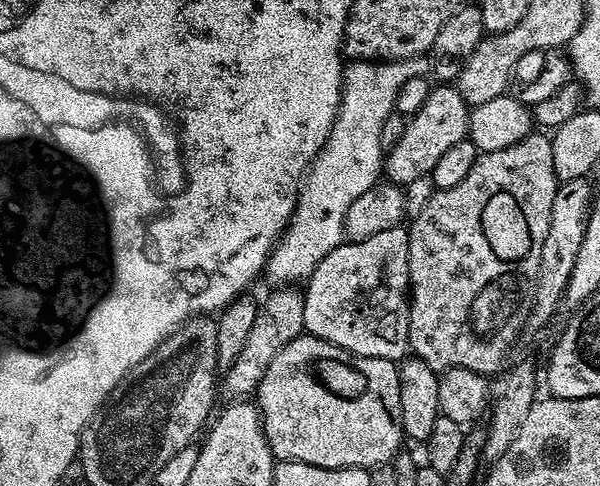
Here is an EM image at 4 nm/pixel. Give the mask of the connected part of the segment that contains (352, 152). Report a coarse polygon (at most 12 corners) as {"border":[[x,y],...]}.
{"border":[[428,58],[350,62],[323,149],[263,279],[285,289],[345,239],[382,178],[379,133]]}

